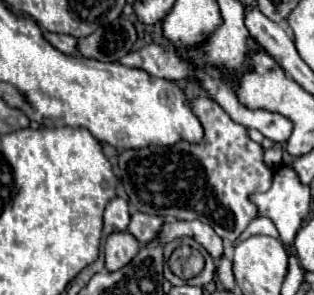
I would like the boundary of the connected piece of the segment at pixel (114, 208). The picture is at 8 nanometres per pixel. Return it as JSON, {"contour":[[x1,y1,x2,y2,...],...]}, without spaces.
{"contour":[[114,197,108,201,104,209,104,235,116,233,116,231,126,231,130,223,130,213,128,213,128,203,122,197]]}

